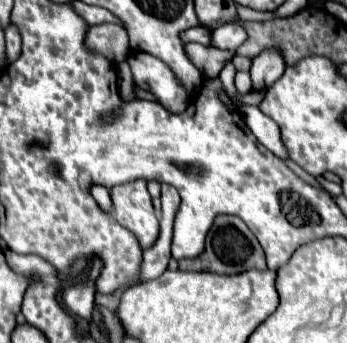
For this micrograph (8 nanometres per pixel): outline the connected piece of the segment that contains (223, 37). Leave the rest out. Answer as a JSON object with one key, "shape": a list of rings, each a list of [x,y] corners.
{"shape":[[[223,24],[221,28],[217,28],[211,36],[211,44],[221,48],[221,50],[229,50],[235,52],[247,38],[247,32],[243,30],[243,26],[239,24]]]}

